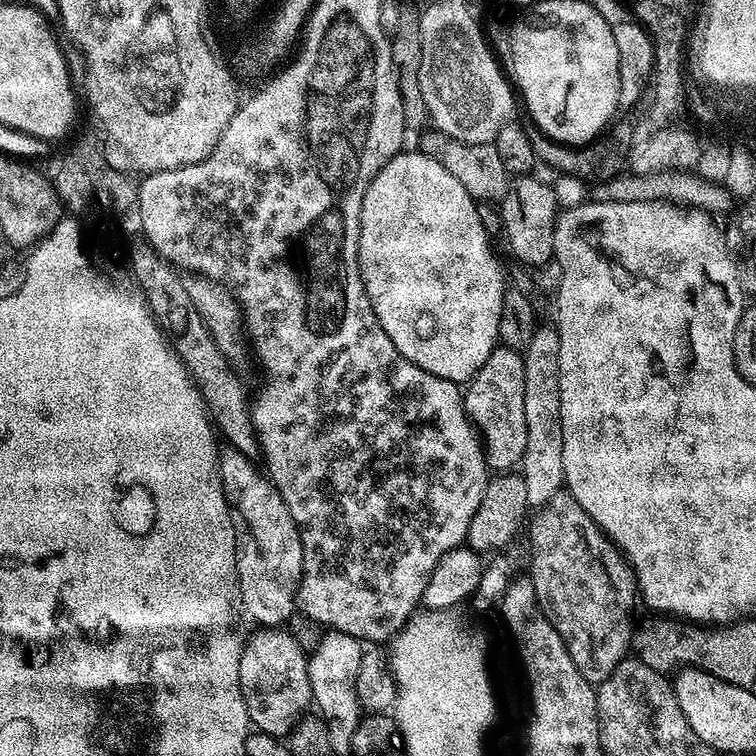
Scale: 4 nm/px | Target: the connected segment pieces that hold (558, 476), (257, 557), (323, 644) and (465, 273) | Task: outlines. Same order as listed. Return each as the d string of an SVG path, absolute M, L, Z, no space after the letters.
M540 326L522 352L526 370L526 454L519 462L518 472L526 482L526 502L532 510L543 508L550 498L565 487L562 466L562 410L558 386L559 349L560 333L555 327Z
M228 446L219 453L218 459L220 462L220 481L222 482L222 490L224 491L224 497L228 499L228 506L232 509L233 513L238 517L239 523L242 525L244 523L244 528L248 531L248 536L252 539L252 544L256 547L256 552L248 552L239 557L236 561L236 583L240 586L240 595L238 597L238 604L241 609L244 608L253 616L257 621L255 622L260 626L284 626L287 625L288 620L294 615L297 611L295 596L296 591L299 588L300 579L303 576L303 550L302 550L302 540L299 536L299 530L294 522L294 518L290 516L289 507L286 506L283 501L282 494L279 493L279 490L276 489L275 485L272 484L272 481L268 478L267 475L261 469L255 468L253 461L249 457L244 456L238 449Z
M328 630L321 635L319 646L308 656L308 677L314 708L328 728L330 746L334 746L338 754L349 751L354 730L358 730L362 719L362 709L356 697L356 683L358 670L365 662L366 653L360 648L363 648L361 641L350 634Z
M401 150L394 158L386 162L386 166L378 170L378 174L372 179L362 198L360 237L358 238L360 277L372 303L374 314L382 330L386 330L390 342L394 342L396 349L410 362L414 362L414 366L426 370L432 376L446 378L461 386L467 385L473 374L482 366L482 362L486 362L486 358L490 358L490 354L498 346L499 315L502 311L502 300L506 289L504 276L500 273L500 264L496 261L491 246L488 245L488 232L484 229L484 220L476 208L479 208L477 201L466 192L466 187L462 186L461 182L458 182L458 179L454 178L453 174L450 174L434 157L419 150L413 150L413 152Z

